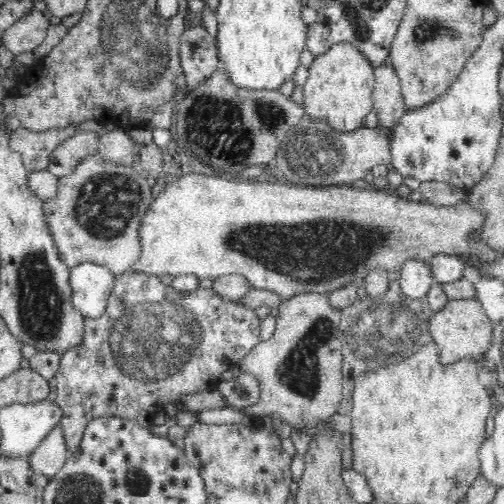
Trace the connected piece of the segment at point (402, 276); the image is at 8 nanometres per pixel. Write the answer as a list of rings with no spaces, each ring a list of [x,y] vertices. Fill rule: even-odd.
[[[418,258],[403,261],[398,273],[394,275],[394,280],[404,294],[412,298],[425,297],[436,282],[431,265]]]

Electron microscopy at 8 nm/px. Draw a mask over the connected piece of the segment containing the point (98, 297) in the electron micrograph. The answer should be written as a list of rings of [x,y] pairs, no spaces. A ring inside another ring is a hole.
[[[88,261],[69,269],[68,284],[75,308],[85,317],[98,317],[113,290],[113,274],[107,266]]]

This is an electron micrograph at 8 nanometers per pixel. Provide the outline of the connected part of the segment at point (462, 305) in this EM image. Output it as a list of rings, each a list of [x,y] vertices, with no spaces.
[[[474,298],[447,299],[442,308],[429,315],[429,332],[435,341],[442,361],[452,362],[460,358],[473,358],[488,350],[493,339],[492,321],[486,316],[481,302]]]

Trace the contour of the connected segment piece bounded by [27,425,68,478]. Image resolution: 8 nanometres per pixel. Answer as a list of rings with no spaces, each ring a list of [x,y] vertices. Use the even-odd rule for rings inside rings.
[[[58,425],[32,453],[28,454],[27,461],[37,477],[50,478],[63,467],[67,456],[63,433]]]

